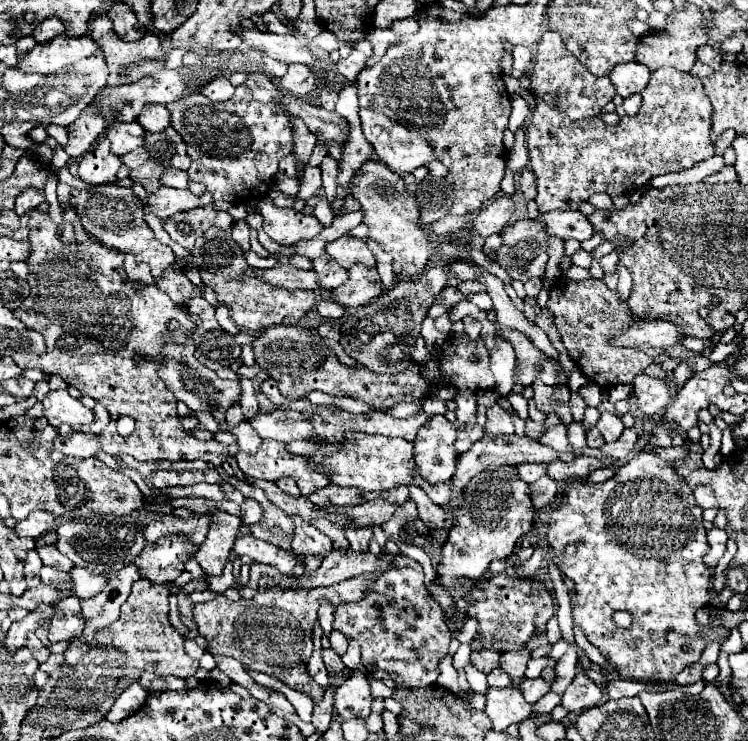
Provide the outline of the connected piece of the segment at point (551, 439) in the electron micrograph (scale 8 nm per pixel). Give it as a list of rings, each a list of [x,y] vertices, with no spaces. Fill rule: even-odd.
[[[564,425],[548,427],[548,429],[544,431],[544,435],[542,435],[538,441],[540,441],[540,443],[544,443],[544,445],[554,447],[556,451],[572,451],[572,445],[568,443],[566,427],[564,427]]]

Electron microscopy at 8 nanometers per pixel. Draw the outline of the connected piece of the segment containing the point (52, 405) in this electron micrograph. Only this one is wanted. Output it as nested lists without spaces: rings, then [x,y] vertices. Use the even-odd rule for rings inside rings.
[[[50,391],[44,399],[44,417],[52,427],[60,427],[62,423],[70,425],[72,429],[78,429],[82,425],[90,425],[94,419],[94,413],[86,409],[80,401],[72,399],[68,391]]]

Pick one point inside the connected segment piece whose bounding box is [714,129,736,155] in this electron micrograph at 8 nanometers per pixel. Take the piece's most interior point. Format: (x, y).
(725, 140)

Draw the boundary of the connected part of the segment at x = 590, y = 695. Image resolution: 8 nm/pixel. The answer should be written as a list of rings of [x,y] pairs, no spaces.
[[[580,673],[572,679],[566,693],[562,695],[562,707],[566,707],[570,713],[580,713],[600,705],[602,699],[604,699],[602,689],[590,677]]]

